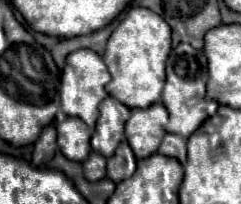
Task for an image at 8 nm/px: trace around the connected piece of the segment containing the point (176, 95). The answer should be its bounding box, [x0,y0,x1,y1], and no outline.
[162,43,218,137]

